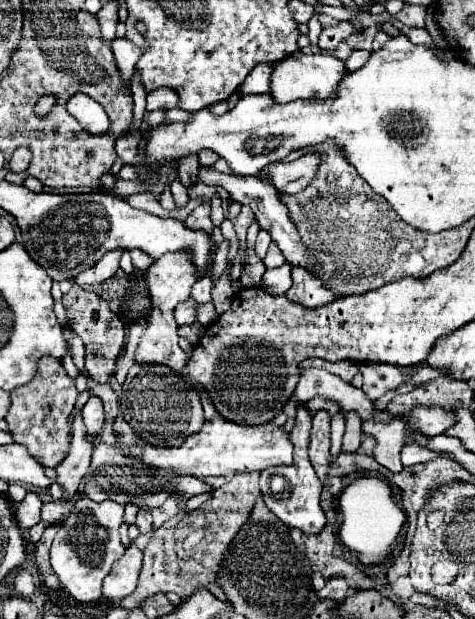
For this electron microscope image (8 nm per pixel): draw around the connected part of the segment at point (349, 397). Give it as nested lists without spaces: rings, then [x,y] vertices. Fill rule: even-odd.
[[[306,369],[296,385],[294,397],[302,403],[310,401],[314,395],[322,395],[334,399],[342,411],[356,411],[362,419],[376,419],[376,421],[390,421],[390,413],[372,413],[372,401],[366,399],[362,389],[352,387],[350,383],[342,381],[340,377],[324,371],[324,369]]]

